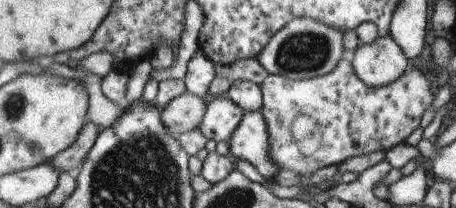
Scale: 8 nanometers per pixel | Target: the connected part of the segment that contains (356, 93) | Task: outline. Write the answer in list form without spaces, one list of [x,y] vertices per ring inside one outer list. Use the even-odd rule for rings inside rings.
[[[348,57],[341,58],[332,72],[324,76],[295,81],[280,75],[268,75],[261,84],[263,90],[262,114],[266,117],[271,134],[271,158],[279,166],[279,170],[290,170],[298,176],[310,176],[323,166],[339,165],[346,158],[368,154],[388,149],[403,143],[406,136],[420,124],[420,116],[430,104],[432,93],[430,83],[424,73],[411,64],[396,80],[379,87],[366,86],[355,74]],[[296,116],[310,116],[314,118],[318,127],[310,138],[296,140],[296,132],[292,132],[290,124],[296,124]]]

